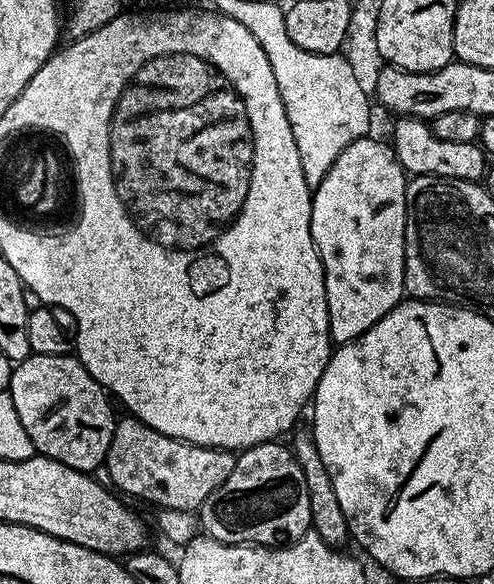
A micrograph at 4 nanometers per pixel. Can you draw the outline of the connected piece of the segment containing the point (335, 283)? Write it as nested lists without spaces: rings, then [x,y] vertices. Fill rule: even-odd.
[[[369,135],[360,137],[356,142],[349,144],[332,162],[332,170],[320,182],[320,186],[313,189],[310,201],[310,229],[314,244],[318,248],[318,256],[322,260],[322,269],[326,279],[326,301],[328,302],[328,322],[330,323],[330,339],[335,345],[347,344],[363,336],[369,328],[376,326],[384,314],[388,314],[394,307],[402,303],[404,299],[404,289],[406,287],[406,186],[408,183],[408,173],[398,161],[398,156],[389,143],[382,140],[370,140]]]

